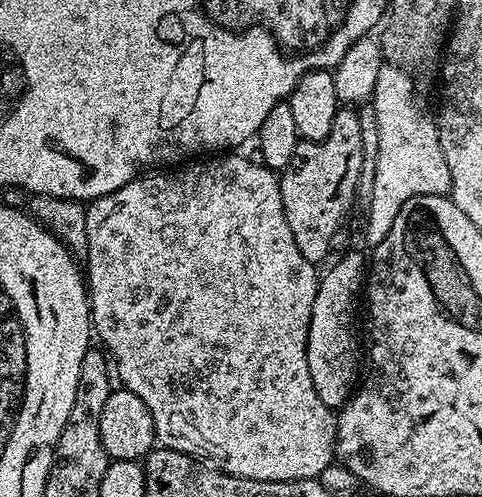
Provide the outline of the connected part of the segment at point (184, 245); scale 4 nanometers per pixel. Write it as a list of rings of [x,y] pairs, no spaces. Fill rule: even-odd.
[[[214,155],[183,164],[173,171],[139,175],[124,187],[86,205],[88,255],[84,262],[84,277],[88,282],[92,329],[97,340],[99,337],[103,341],[105,352],[116,359],[124,388],[140,395],[148,411],[152,411],[154,435],[159,446],[205,459],[223,473],[244,479],[318,479],[330,464],[335,464],[334,440],[338,430],[335,410],[320,403],[320,395],[316,395],[312,375],[308,372],[308,323],[312,319],[312,303],[316,303],[320,273],[314,270],[317,269],[315,262],[300,255],[300,247],[296,247],[296,239],[288,228],[288,219],[284,219],[279,174],[263,165],[261,160],[249,161],[246,157],[234,156],[238,155]]]

